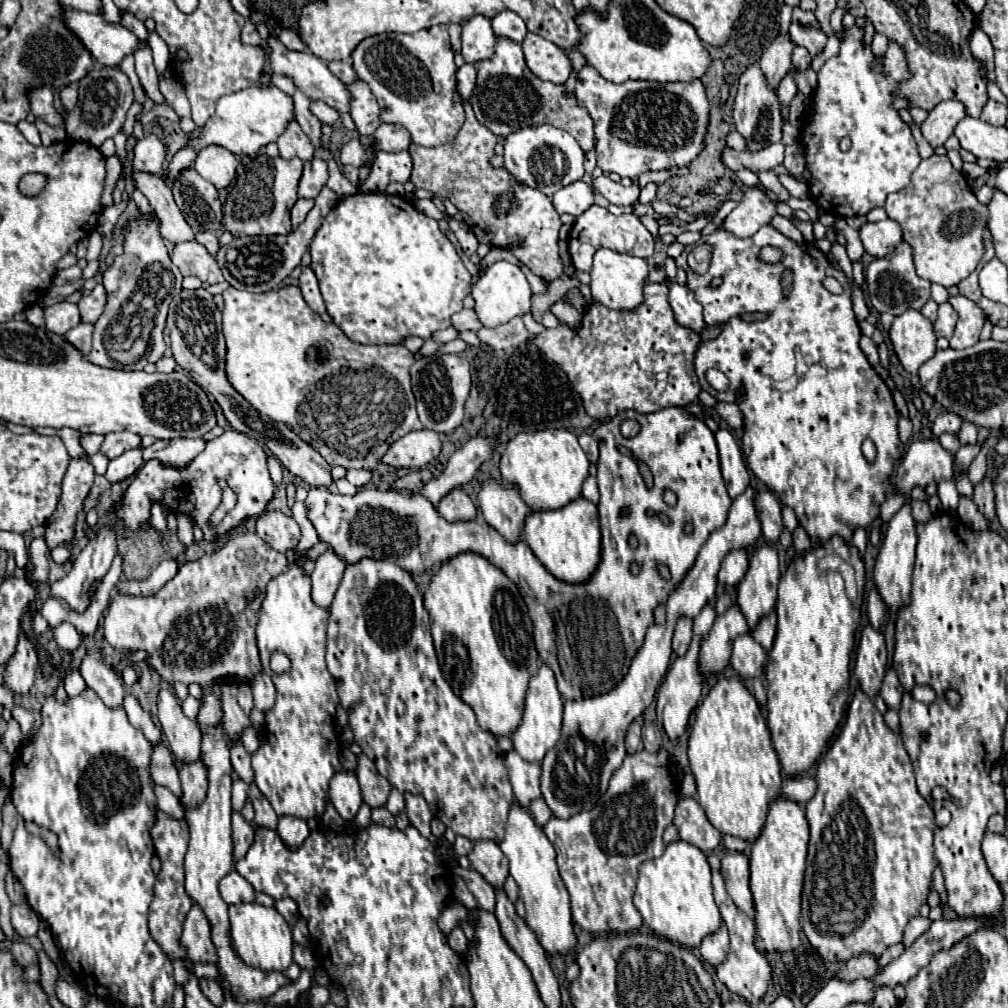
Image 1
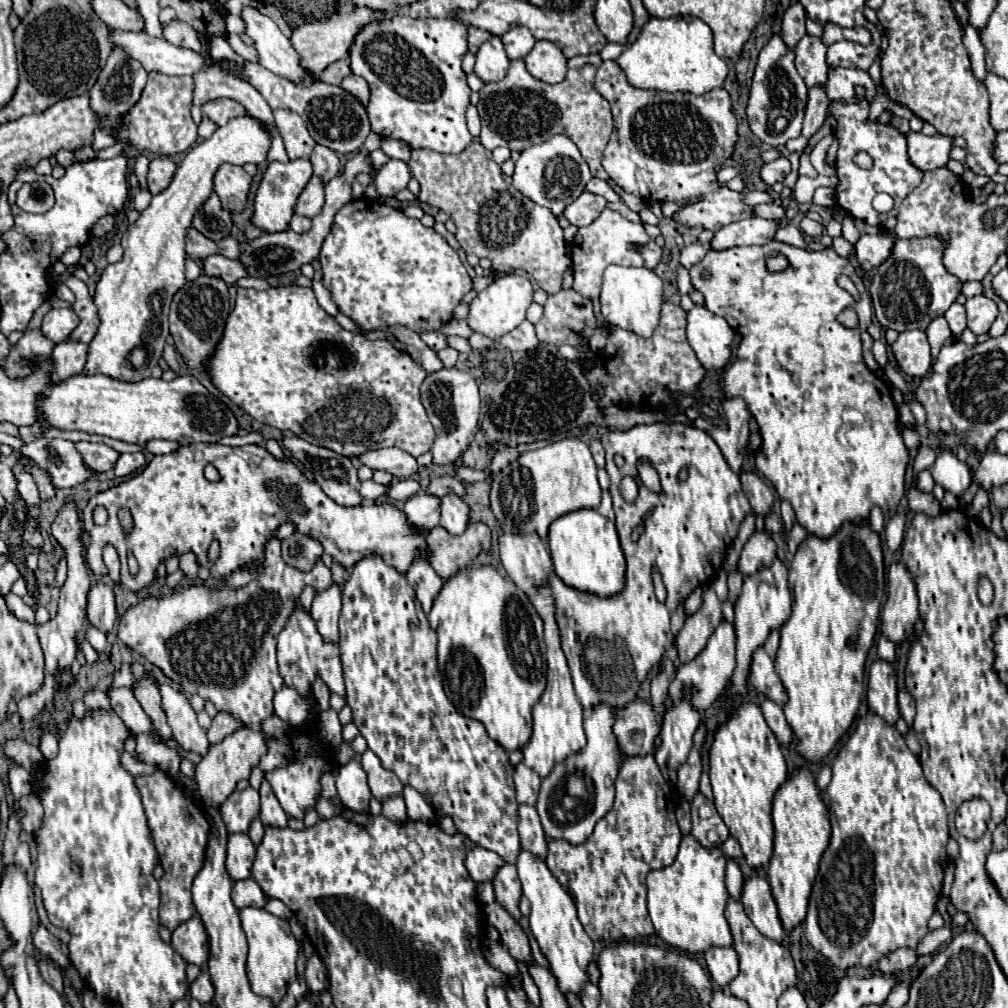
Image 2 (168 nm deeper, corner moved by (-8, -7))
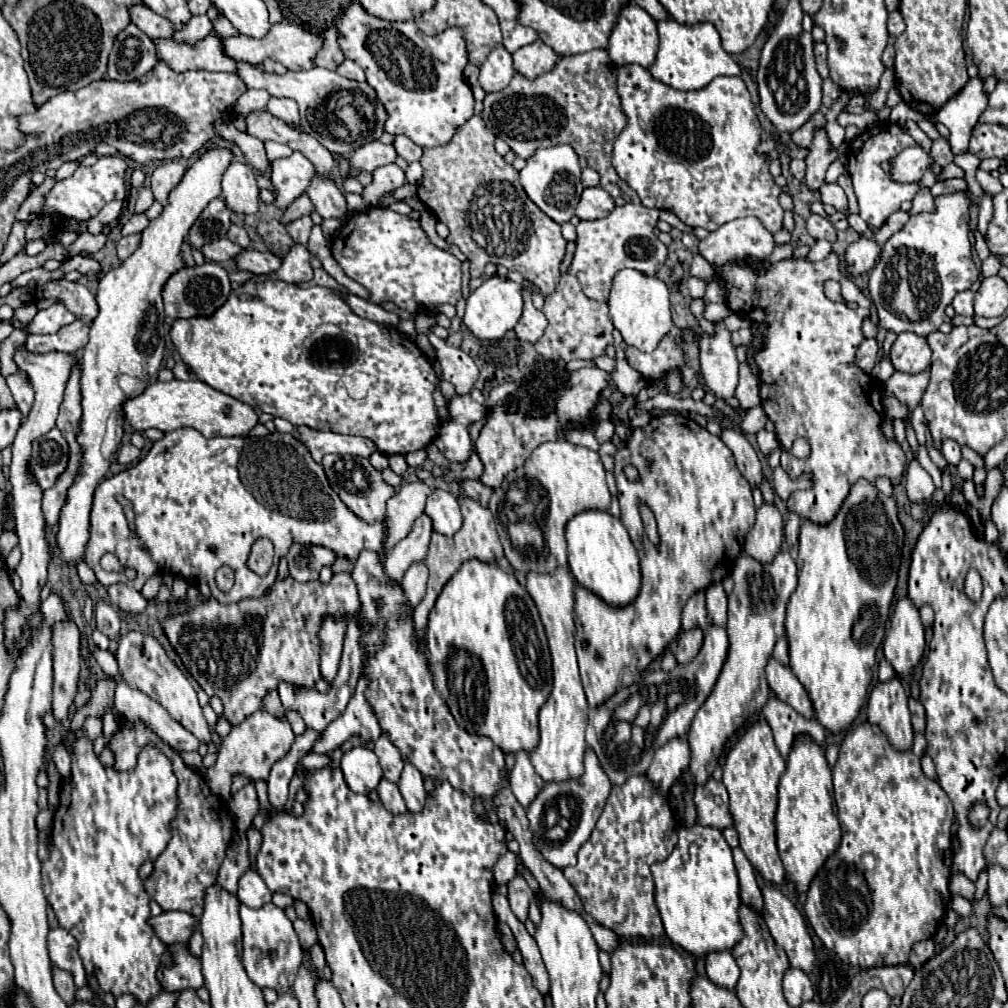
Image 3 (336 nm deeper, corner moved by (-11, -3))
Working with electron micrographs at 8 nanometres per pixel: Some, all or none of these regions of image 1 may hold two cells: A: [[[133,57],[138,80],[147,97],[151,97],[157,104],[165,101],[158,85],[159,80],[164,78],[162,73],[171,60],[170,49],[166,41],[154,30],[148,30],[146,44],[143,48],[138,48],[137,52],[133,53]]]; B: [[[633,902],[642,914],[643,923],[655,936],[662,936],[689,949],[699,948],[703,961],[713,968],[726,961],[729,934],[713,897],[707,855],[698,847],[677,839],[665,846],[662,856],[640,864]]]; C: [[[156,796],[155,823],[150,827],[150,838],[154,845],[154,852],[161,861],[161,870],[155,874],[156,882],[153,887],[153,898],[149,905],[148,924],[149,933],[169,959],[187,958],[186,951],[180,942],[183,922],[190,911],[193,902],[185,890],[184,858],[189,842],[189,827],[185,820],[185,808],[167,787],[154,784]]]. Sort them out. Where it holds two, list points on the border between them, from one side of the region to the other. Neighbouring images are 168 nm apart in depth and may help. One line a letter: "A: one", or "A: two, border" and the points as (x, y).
A: two, border (146, 42), (151, 51), (152, 61), (159, 79)
B: two, border (722, 923), (716, 932), (708, 934), (700, 942), (699, 947)
C: two, border (157, 810), (163, 810), (175, 818), (184, 820)

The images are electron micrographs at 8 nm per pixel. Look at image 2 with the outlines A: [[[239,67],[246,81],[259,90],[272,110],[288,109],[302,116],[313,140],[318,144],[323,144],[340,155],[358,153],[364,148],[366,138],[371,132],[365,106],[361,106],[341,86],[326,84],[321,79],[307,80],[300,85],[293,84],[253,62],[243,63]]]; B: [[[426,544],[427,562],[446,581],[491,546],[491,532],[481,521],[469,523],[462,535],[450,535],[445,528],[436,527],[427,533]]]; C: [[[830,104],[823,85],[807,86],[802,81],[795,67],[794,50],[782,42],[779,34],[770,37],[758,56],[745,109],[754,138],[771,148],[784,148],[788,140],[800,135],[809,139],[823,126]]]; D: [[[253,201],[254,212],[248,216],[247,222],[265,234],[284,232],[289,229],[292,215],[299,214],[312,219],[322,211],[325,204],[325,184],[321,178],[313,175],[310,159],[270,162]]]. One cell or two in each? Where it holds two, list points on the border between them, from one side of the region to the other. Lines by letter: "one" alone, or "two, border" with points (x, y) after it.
A: one
B: one
C: two, border (808, 86), (804, 110), (801, 134)
D: two, border (312, 174), (297, 198), (294, 206), (295, 213)

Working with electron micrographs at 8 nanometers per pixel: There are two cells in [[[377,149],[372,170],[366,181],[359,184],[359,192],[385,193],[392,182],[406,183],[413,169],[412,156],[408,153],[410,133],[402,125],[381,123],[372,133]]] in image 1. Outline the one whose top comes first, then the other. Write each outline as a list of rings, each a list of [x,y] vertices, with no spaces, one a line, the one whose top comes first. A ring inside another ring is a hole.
[[[381,123],[372,133],[375,148],[379,151],[396,153],[408,150],[410,133],[402,125]]]
[[[377,150],[373,159],[372,170],[366,181],[359,184],[359,192],[385,193],[388,184],[392,182],[406,183],[413,169],[412,156],[408,150],[390,153]]]

